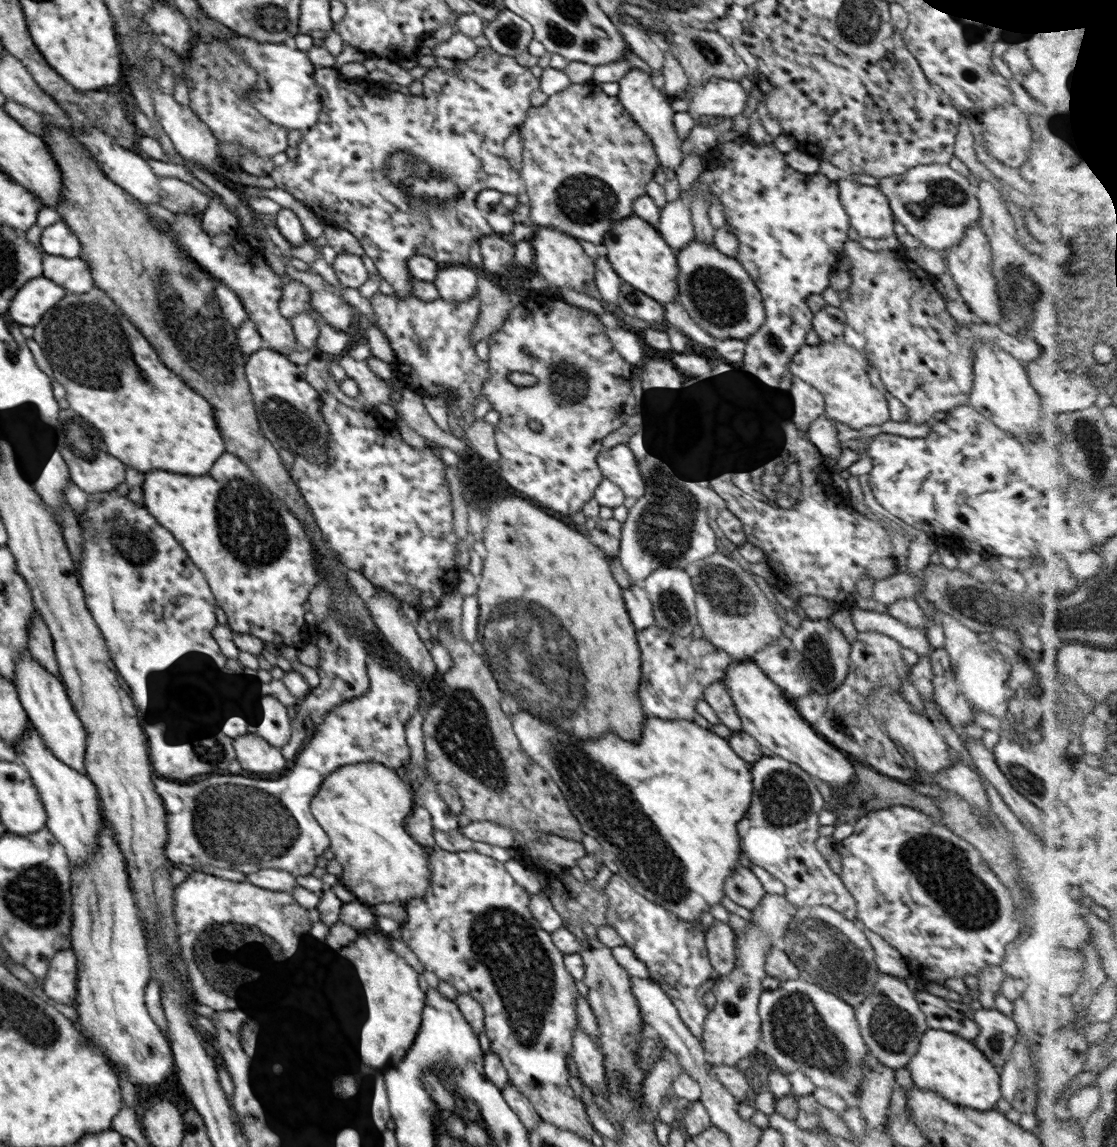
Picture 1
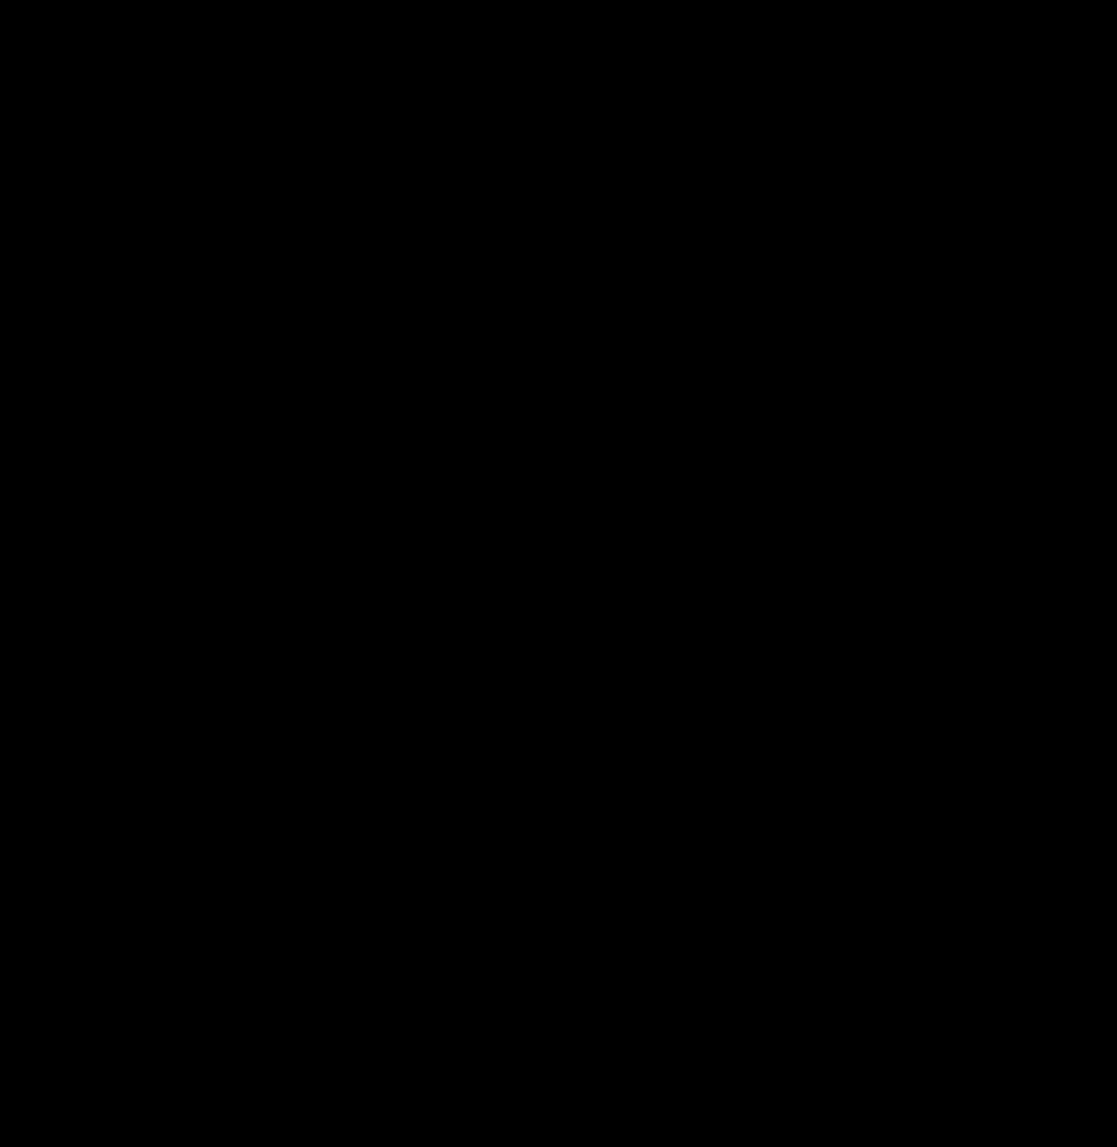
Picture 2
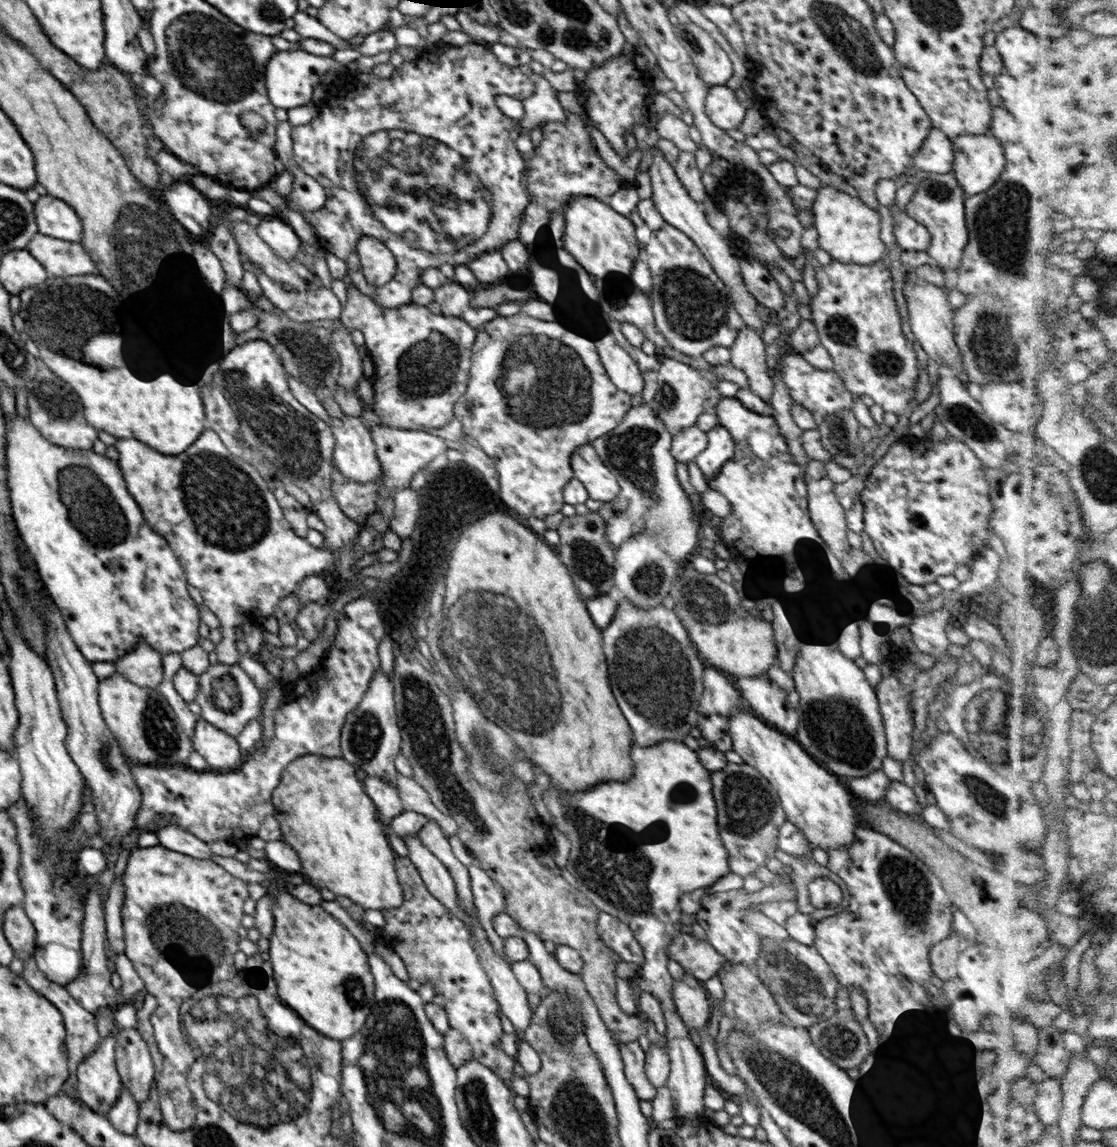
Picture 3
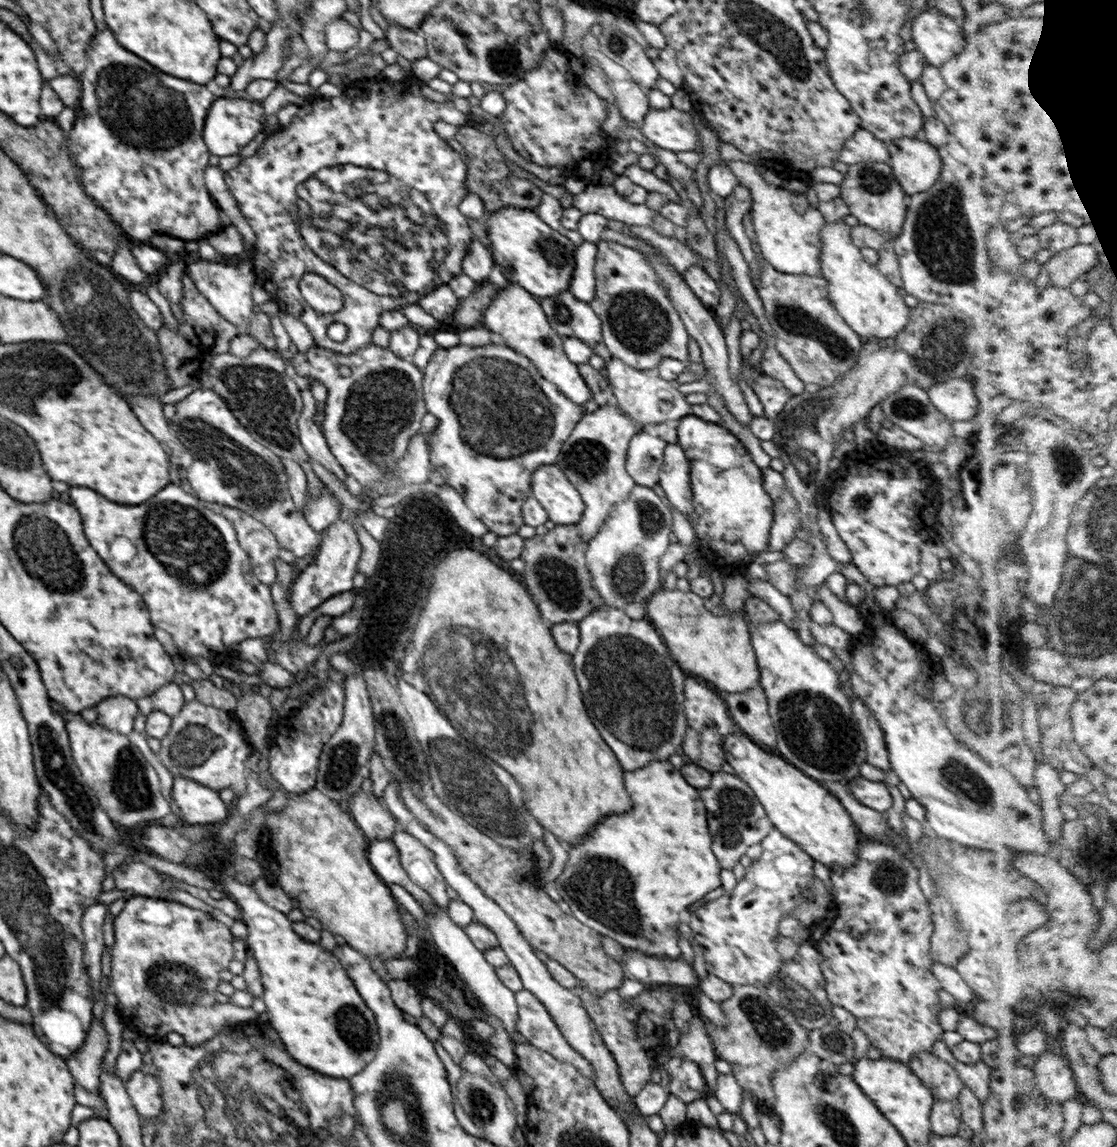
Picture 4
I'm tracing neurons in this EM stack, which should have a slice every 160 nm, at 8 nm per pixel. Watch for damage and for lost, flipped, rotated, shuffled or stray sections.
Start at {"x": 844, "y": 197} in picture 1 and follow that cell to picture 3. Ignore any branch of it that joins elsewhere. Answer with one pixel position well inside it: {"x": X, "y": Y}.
{"x": 849, "y": 230}

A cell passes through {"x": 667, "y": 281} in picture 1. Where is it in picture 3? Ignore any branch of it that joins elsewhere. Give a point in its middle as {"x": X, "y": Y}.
{"x": 605, "y": 243}

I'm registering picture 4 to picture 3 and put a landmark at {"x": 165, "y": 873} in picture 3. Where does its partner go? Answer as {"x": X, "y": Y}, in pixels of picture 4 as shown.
{"x": 157, "y": 925}

